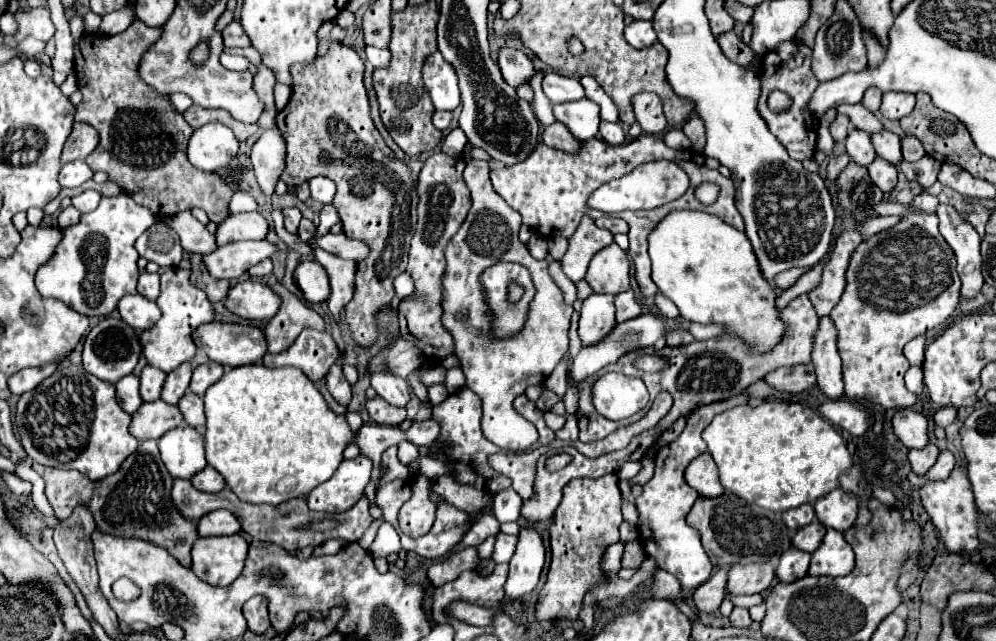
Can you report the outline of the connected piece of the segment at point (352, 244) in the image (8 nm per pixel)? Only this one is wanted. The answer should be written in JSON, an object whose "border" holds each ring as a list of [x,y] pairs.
{"border":[[[342,232],[340,234],[324,234],[320,238],[312,238],[308,240],[310,246],[318,246],[330,254],[336,254],[340,258],[346,258],[346,260],[352,260],[352,262],[360,262],[366,254],[368,254],[368,246],[364,242],[358,242],[358,240],[350,240],[346,238]]]}

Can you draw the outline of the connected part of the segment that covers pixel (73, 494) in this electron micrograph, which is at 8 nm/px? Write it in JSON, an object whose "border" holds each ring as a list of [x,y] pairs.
{"border":[[[156,440],[140,442],[136,452],[132,452],[112,476],[98,482],[88,480],[88,476],[76,470],[48,468],[42,464],[34,464],[34,470],[46,482],[46,498],[58,520],[68,518],[76,504],[88,504],[94,514],[98,530],[124,538],[142,538],[152,544],[164,546],[178,562],[190,568],[192,564],[190,550],[192,544],[198,540],[196,524],[192,524],[180,512],[176,512],[170,500],[172,476],[160,460]]]}

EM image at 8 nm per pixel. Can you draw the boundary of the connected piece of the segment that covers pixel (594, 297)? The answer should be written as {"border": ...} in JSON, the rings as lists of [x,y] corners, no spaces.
{"border":[[[590,294],[580,312],[580,328],[578,336],[582,340],[582,346],[592,346],[604,340],[608,332],[616,326],[614,320],[614,296],[610,294]]]}

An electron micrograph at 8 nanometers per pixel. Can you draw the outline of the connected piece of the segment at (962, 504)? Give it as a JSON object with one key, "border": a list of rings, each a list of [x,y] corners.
{"border":[[[960,466],[950,474],[948,480],[944,482],[932,482],[930,486],[922,486],[918,488],[922,506],[926,508],[930,520],[934,522],[934,526],[940,532],[940,540],[944,544],[944,548],[948,552],[968,552],[972,554],[974,550],[978,550],[980,542],[978,542],[978,510],[974,506],[974,496],[972,496],[972,488],[970,482],[966,478],[966,470],[962,470]]]}

